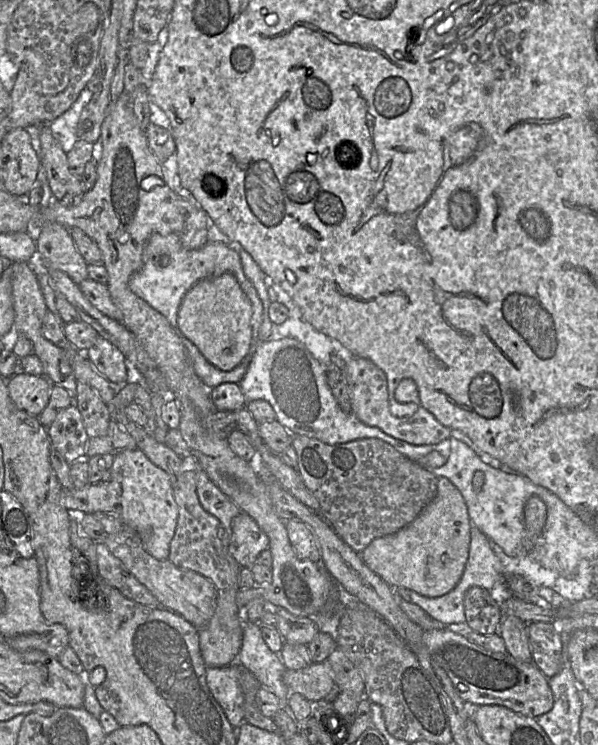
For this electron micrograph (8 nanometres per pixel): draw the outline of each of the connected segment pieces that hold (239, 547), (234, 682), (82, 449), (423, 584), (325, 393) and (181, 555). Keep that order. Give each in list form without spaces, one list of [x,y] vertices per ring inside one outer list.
[[[240,511],[231,520],[232,534],[229,552],[241,567],[250,567],[257,556],[269,547],[268,536],[259,528],[256,521]]]
[[[236,666],[207,667],[206,682],[231,726],[238,728],[244,722],[244,695],[238,683]]]
[[[70,405],[60,411],[55,420],[47,427],[51,446],[68,463],[90,458],[86,456],[87,432],[79,409]]]
[[[438,477],[434,499],[410,524],[396,533],[378,537],[360,553],[364,563],[392,588],[404,587],[422,596],[439,597],[450,592],[460,581],[469,555],[472,523],[465,500],[446,477]]]
[[[297,339],[258,342],[239,387],[247,402],[265,400],[271,404],[276,421],[293,435],[315,438],[330,445],[362,438],[378,438],[398,451],[395,445],[398,441],[394,437],[378,427],[364,424],[354,413],[346,413],[340,408],[327,384],[326,369]]]
[[[186,464],[173,484],[173,495],[178,506],[178,519],[170,542],[168,560],[181,569],[195,571],[208,578],[218,591],[238,587],[240,566],[227,561],[222,551],[224,528],[220,521],[201,506],[197,495],[196,465]]]

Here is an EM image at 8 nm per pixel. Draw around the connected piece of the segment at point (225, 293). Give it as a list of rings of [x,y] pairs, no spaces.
[[[223,274],[197,282],[184,296],[178,310],[177,328],[200,351],[203,357],[222,371],[231,371],[249,353],[252,340],[252,306],[235,277]]]

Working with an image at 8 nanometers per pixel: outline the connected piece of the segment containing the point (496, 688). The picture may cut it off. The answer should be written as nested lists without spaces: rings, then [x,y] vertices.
[[[449,627],[425,630],[422,644],[430,659],[446,672],[458,695],[467,703],[474,706],[501,705],[529,717],[538,717],[553,707],[554,697],[549,686],[549,678],[533,661],[524,662],[508,652],[487,650]]]

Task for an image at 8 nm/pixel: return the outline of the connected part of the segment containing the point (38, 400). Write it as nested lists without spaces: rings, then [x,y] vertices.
[[[30,374],[13,375],[6,384],[15,406],[33,416],[39,416],[47,406],[53,385],[45,376]]]

